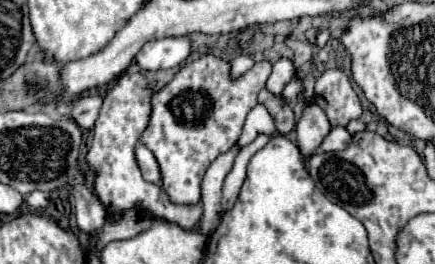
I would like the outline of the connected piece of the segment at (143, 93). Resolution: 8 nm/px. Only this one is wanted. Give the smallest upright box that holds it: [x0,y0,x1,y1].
[85,73,203,231]

